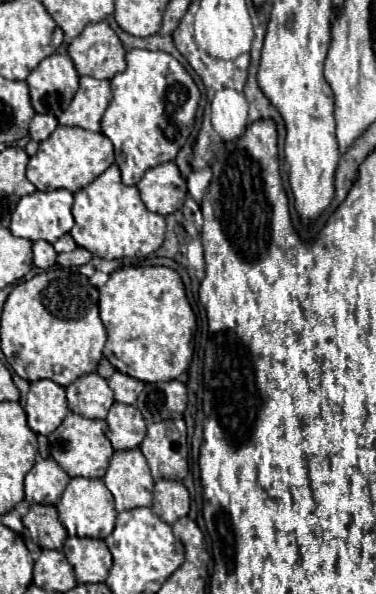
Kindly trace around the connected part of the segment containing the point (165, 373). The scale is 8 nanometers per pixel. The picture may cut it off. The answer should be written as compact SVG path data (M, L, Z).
M131 266L111 272L107 284L99 288L99 314L107 328L107 344L103 356L115 370L129 374L141 382L175 380L187 372L193 356L191 341L195 330L195 314L185 296L179 274L165 266Z

